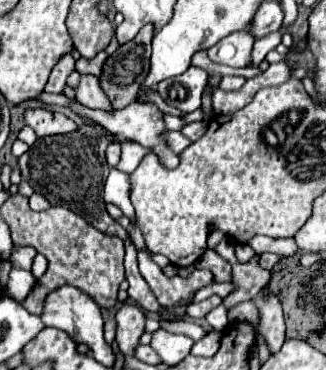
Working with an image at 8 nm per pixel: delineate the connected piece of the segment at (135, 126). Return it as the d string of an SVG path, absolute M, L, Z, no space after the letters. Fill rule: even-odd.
M42 92L38 98L40 98L42 102L62 104L62 106L68 107L78 114L90 116L92 120L100 122L108 132L118 134L118 136L124 136L124 138L128 138L128 140L136 140L136 142L140 142L142 146L152 148L152 150L154 150L154 154L158 154L158 156L162 158L162 162L166 162L168 166L178 164L178 156L166 148L166 144L162 142L162 138L158 138L158 136L160 136L160 132L164 132L164 122L162 122L162 112L160 112L160 110L156 108L156 104L152 104L152 102L138 102L138 100L136 100L136 102L128 104L128 106L126 106L126 108L122 108L122 110L107 112L87 108L78 101L70 101L66 96L64 96L64 94L48 94L48 92Z

